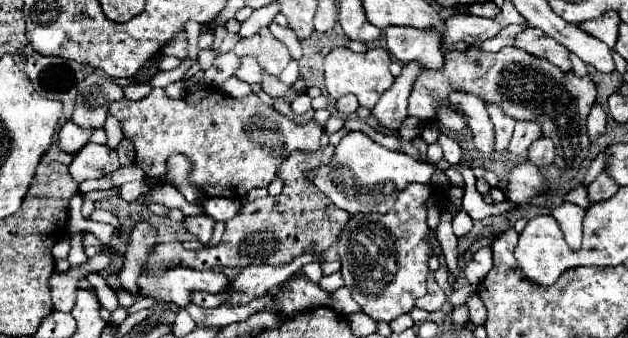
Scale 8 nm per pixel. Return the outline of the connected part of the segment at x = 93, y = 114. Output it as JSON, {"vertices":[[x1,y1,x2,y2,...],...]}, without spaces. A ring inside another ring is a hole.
{"vertices":[[95,72,77,86,77,92,71,120,83,128,103,128,109,104,123,98,123,88,113,78,99,78]]}

